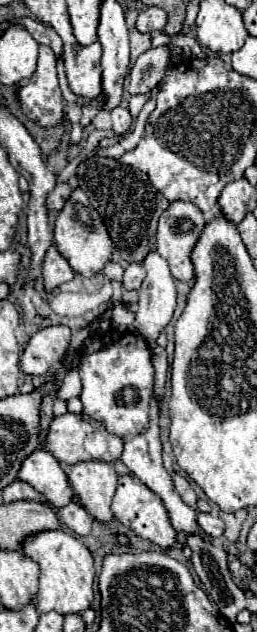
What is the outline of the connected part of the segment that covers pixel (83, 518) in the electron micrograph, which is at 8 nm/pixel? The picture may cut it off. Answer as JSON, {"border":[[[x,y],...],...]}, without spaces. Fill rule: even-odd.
{"border":[[[75,501],[67,503],[63,509],[61,509],[61,519],[63,523],[73,531],[77,533],[79,537],[87,537],[91,533],[91,523],[93,523],[93,517]]]}

